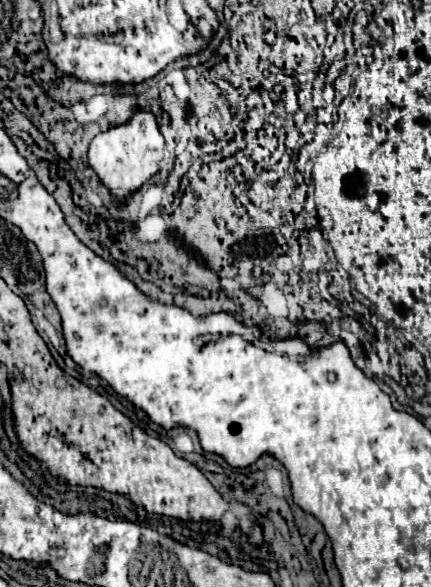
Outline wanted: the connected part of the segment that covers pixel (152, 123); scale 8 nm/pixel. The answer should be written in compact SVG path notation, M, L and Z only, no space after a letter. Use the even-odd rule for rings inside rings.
M136 109L126 123L112 125L108 131L98 133L92 139L88 159L90 167L98 173L102 183L112 191L112 195L122 201L156 173L156 163L162 159L162 153L164 137L160 133L158 117L152 111Z

